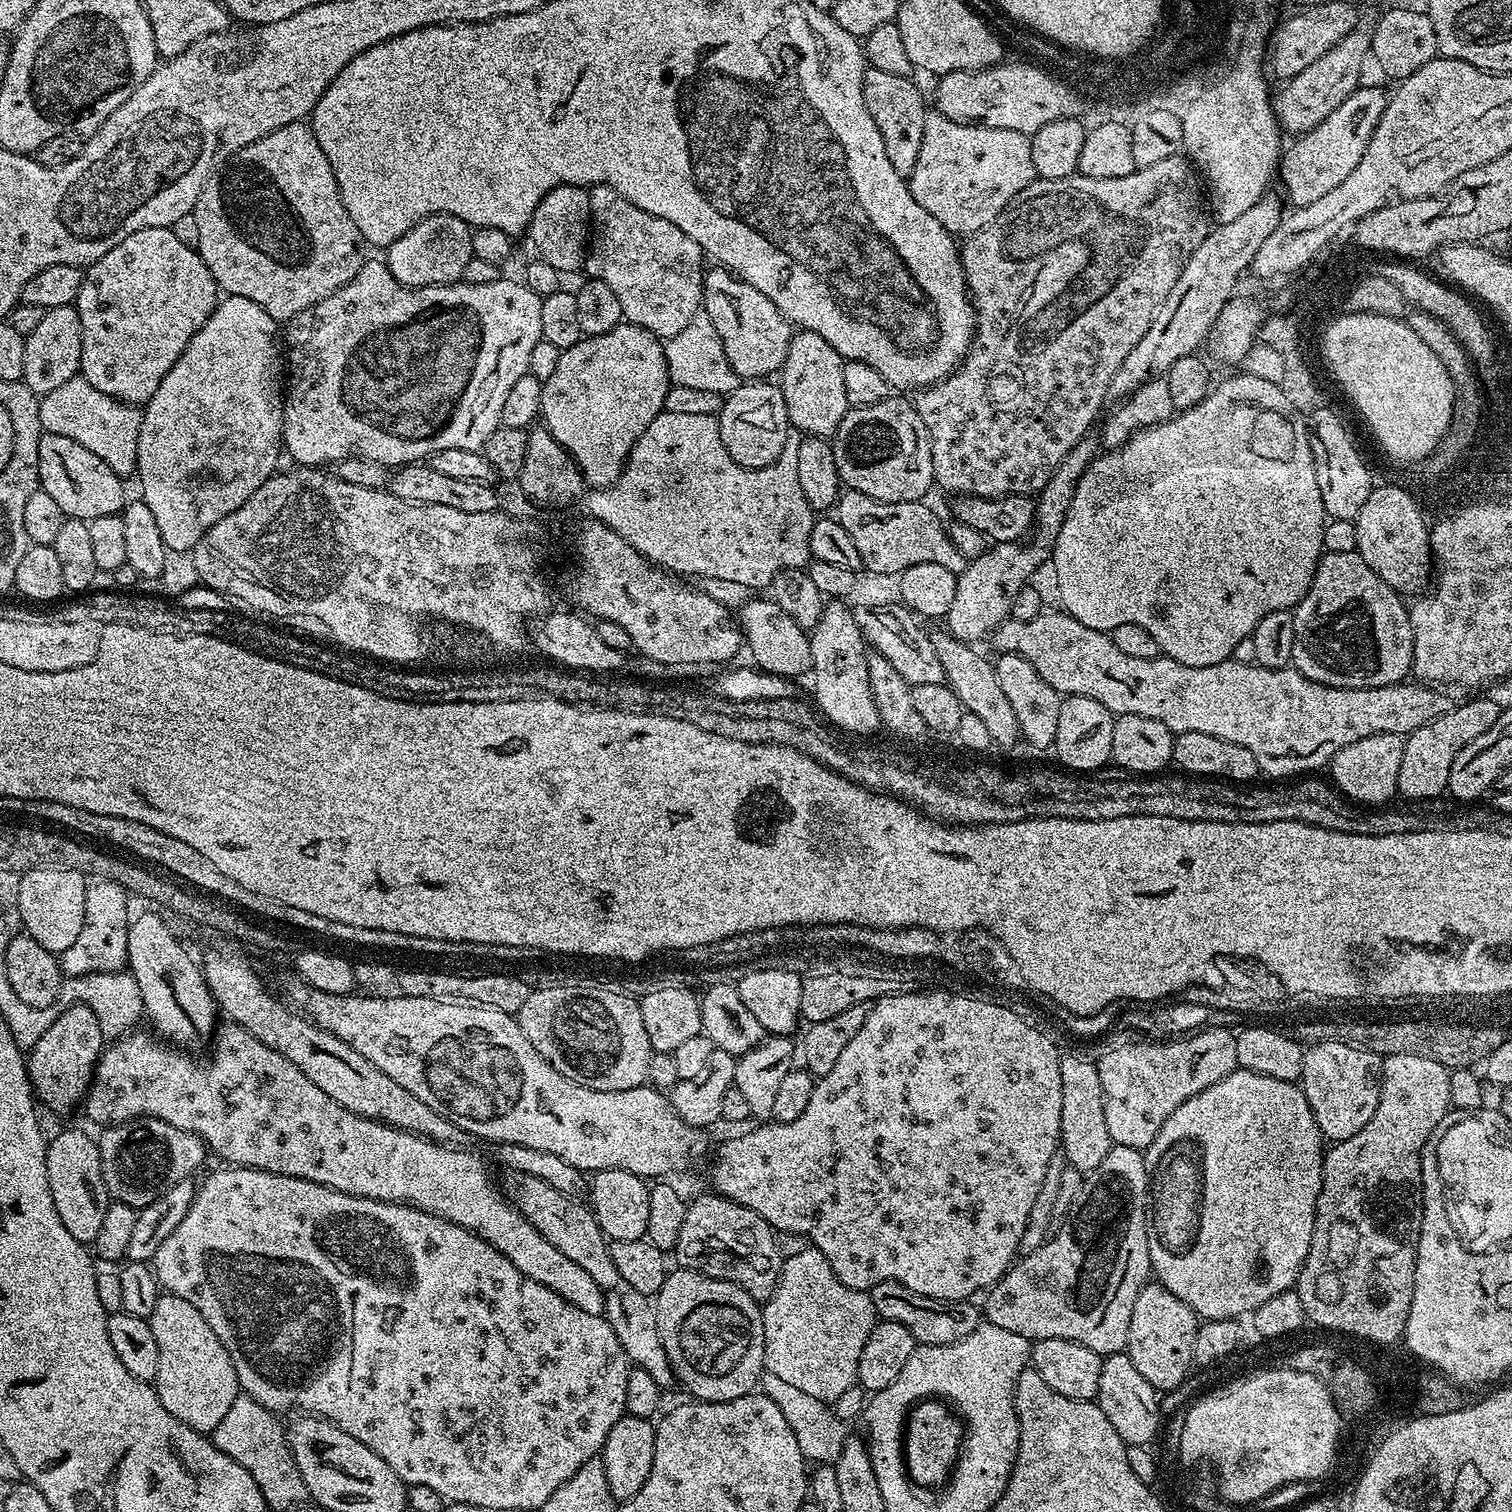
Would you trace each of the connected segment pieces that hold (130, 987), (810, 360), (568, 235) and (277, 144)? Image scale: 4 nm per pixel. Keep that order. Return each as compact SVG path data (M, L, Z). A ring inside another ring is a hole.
M131 971L87 973L85 976L69 976L61 983L58 998L54 998L56 1013L62 1015L70 1006L85 1004L94 1010L94 1018L98 1018L98 1026L102 1028L105 1041L118 1040L128 1035L137 1027L136 1024L144 1016L142 990Z
M793 331L792 341L786 350L784 367L778 373L778 383L786 398L788 423L804 436L831 437L849 410L846 385L842 379L844 357L822 338L822 334Z
M563 184L550 190L550 194L538 202L532 221L528 223L526 236L527 239L532 239L532 244L536 247L535 255L539 259L554 266L561 274L579 273L584 267L584 257L590 243L591 223L588 189Z
M304 122L259 136L228 157L204 184L194 215L198 222L195 249L206 262L217 289L258 302L278 322L293 320L302 310L346 286L366 259L365 253L360 253L360 248L365 247L364 239L342 202L334 170L330 170L330 158L326 158L318 138Z

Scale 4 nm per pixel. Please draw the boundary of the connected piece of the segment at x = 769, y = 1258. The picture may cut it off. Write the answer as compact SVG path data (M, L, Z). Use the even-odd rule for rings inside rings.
M711 1194L691 1201L682 1222L682 1234L674 1249L675 1263L681 1268L693 1268L710 1278L734 1282L757 1302L767 1302L780 1280L782 1255L776 1245L777 1233L754 1210Z

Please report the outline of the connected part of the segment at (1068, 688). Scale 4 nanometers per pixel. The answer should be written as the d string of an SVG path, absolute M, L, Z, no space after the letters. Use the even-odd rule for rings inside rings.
M1055 610L1056 612L1041 611L1039 616L1030 618L1029 620L1013 620L1011 618L997 626L996 631L990 637L990 643L997 648L997 653L1006 656L1020 656L1026 662L1030 662L1030 666L1034 666L1034 670L1046 681L1055 692L1059 692L1064 696L1085 696L1086 698L1094 698L1094 702L1102 702L1102 706L1106 706L1116 716L1125 716L1126 714L1142 714L1142 718L1158 718L1158 722L1162 722L1174 734L1182 732L1197 732L1198 734L1214 734L1214 738L1226 738L1226 742L1234 742L1238 746L1246 746L1246 750L1250 750L1250 754L1254 754L1254 762L1258 762L1261 773L1268 776L1290 776L1286 778L1296 778L1301 774L1315 773L1315 768L1327 765L1336 755L1338 750L1342 750L1346 746L1350 746L1350 742L1358 742L1362 738L1370 738L1374 734L1398 734L1407 737L1408 733L1418 730L1418 726L1426 726L1426 722L1430 722L1434 718L1438 718L1444 712L1449 712L1454 706L1454 700L1448 696L1443 696L1443 691L1437 690L1432 686L1425 686L1420 682L1401 682L1399 684L1391 684L1390 686L1374 686L1373 688L1335 688L1329 684L1320 684L1317 680L1311 680L1296 671L1295 668L1289 666L1287 668L1279 668L1278 670L1270 670L1269 668L1261 668L1259 664L1238 664L1235 660L1229 658L1218 662L1214 666L1202 666L1195 668L1194 666L1186 666L1182 662L1172 660L1169 656L1159 655L1154 658L1130 658L1126 654L1122 654L1122 650L1118 650L1118 646L1114 646L1111 635L1098 630L1090 630L1090 626L1082 626L1073 616L1068 615L1063 610Z

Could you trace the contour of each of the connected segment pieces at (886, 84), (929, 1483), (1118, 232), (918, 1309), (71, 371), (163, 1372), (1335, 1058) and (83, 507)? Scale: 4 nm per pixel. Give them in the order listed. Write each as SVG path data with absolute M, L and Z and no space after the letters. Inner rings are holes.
M865 67L862 72L862 94L866 102L866 110L870 110L870 118L874 118L874 126L878 126L878 134L882 134L882 143L886 146L886 155L894 170L905 178L911 176L914 162L918 162L918 150L922 150L922 134L924 133L924 96L915 84L915 79L898 74L890 74L883 70Z
M939 1398L922 1400L908 1413L904 1425L904 1465L917 1488L939 1489L948 1483L964 1443L966 1429L957 1413Z
M1177 154L1170 158L1162 158L1162 162L1154 162L1154 166L1137 168L1135 172L1126 174L1126 178L1090 178L1073 174L1066 178L1054 178L1053 180L1033 179L1031 184L1023 188L1000 211L998 218L994 218L994 222L990 222L982 230L971 233L965 239L968 241L960 248L960 261L976 318L977 329L972 337L972 344L969 346L967 354L962 357L960 367L955 372L948 375L946 379L939 380L937 384L929 384L927 388L917 391L914 396L916 413L918 418L922 418L922 426L926 426L926 434L930 438L930 454L934 466L933 481L939 487L941 484L946 491L952 492L951 494L962 496L1035 497L1039 494L1046 486L1046 482L1050 482L1054 470L1058 470L1062 458L1066 458L1068 451L1089 433L1087 431L1091 428L1096 415L1098 415L1097 418L1101 415L1100 406L1109 397L1110 378L1114 378L1118 366L1122 366L1122 361L1126 359L1126 354L1130 354L1130 350L1134 350L1134 346L1138 346L1142 334L1146 334L1146 330L1150 330L1150 322L1154 322L1154 314L1158 314L1162 302L1166 302L1166 294L1170 294L1174 282L1178 282L1180 272L1184 269L1184 261L1187 260L1192 249L1199 246L1208 237L1210 220L1208 224L1207 219L1209 220L1209 217L1206 215L1206 204L1202 199L1202 184L1198 179L1198 173L1183 155ZM1102 234L1108 234L1108 270L1096 270L1096 274L1092 270L1092 274L1086 274L1086 276L1096 278L1096 280L1092 280L1092 284L1104 284L1104 286L1098 286L1098 292L1100 292L1100 288L1104 294L1108 290L1108 294L1100 302L1102 316L1086 316L1086 320L1084 318L1080 320L1080 326L1078 324L1074 326L1072 334L1062 334L1054 344L1050 344L1046 348L1038 348L1032 334L1024 334L1028 330L1024 326L1026 320L1036 314L1036 308L1040 304L1046 304L1054 294L1058 294L1062 290L1062 286L1070 280L1070 276L1076 276L1078 272L1082 272L1082 268L1088 264L1088 252L1094 246L1098 246L1096 240ZM1066 270L1068 270L1068 278L1062 276ZM1110 274L1112 276L1118 274L1118 280L1108 280Z
M897 1280L878 1282L871 1290L872 1305L880 1320L902 1322L910 1334L914 1334L917 1345L922 1344L949 1344L966 1338L982 1323L982 1312L972 1305L971 1299L966 1300L939 1300L926 1298L926 1294L918 1294Z
M76 305L49 308L45 311L42 323L24 338L23 382L39 397L50 394L50 390L58 390L58 386L70 382L70 378L77 376L81 358L82 322L78 318Z
M161 1294L156 1299L156 1305L150 1317L150 1323L154 1330L154 1338L158 1341L158 1374L154 1381L154 1387L162 1406L178 1418L190 1430L212 1433L222 1422L222 1417L228 1413L230 1406L234 1406L234 1398L241 1395L238 1374L234 1370L234 1362L230 1362L230 1354L226 1354L226 1346L218 1342L218 1334L210 1330L206 1318L186 1302L186 1298L178 1298L171 1294Z
M1323 1040L1305 1051L1299 1083L1306 1094L1306 1102L1310 1102L1310 1110L1325 1141L1350 1138L1358 1134L1358 1130L1362 1130L1370 1118L1374 1118L1374 1110L1378 1110L1380 1101L1381 1074L1380 1055L1358 1048L1355 1044L1341 1040Z
M45 432L38 446L38 470L40 471L40 488L58 502L58 506L64 512L65 517L73 520L93 520L94 518L106 518L106 514L121 515L126 505L124 498L125 481L94 454L94 450L86 450L86 446L78 446L74 438L62 438L62 434L50 434Z

